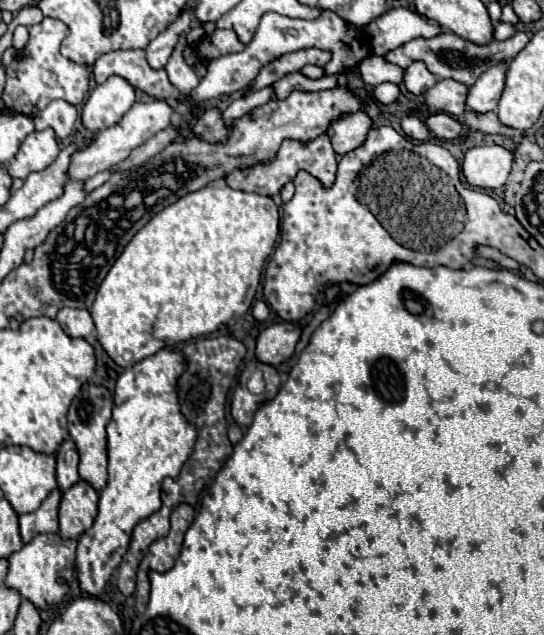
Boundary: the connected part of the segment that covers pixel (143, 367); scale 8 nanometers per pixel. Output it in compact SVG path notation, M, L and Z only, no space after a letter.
M161 349L157 351L155 355L135 363L133 367L129 367L127 371L123 371L117 379L117 385L115 385L115 391L113 391L113 417L107 425L107 457L109 457L109 483L107 487L99 493L99 513L95 517L95 523L91 525L89 531L85 531L77 543L77 571L79 571L79 585L81 589L91 595L91 597L101 597L103 591L105 591L105 585L107 585L107 579L111 577L113 569L121 563L125 551L129 549L129 539L131 539L131 533L133 533L133 527L141 521L141 519L147 519L151 513L155 513L159 507L161 507L161 483L165 477L171 477L171 479L177 479L183 463L187 461L187 457L191 455L193 451L193 443L197 439L197 429L193 427L193 423L189 423L185 419L185 415L181 415L181 405L177 403L177 375L181 375L181 371L185 371L185 359L181 359L181 351L177 349Z

